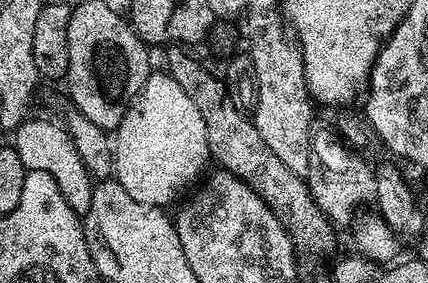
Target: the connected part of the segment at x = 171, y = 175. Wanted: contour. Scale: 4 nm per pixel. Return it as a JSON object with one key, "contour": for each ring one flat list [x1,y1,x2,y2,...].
{"contour":[[151,71,114,132,112,170,115,181,138,203,164,208,188,186,199,181,210,159,206,124,194,100,167,71]]}

